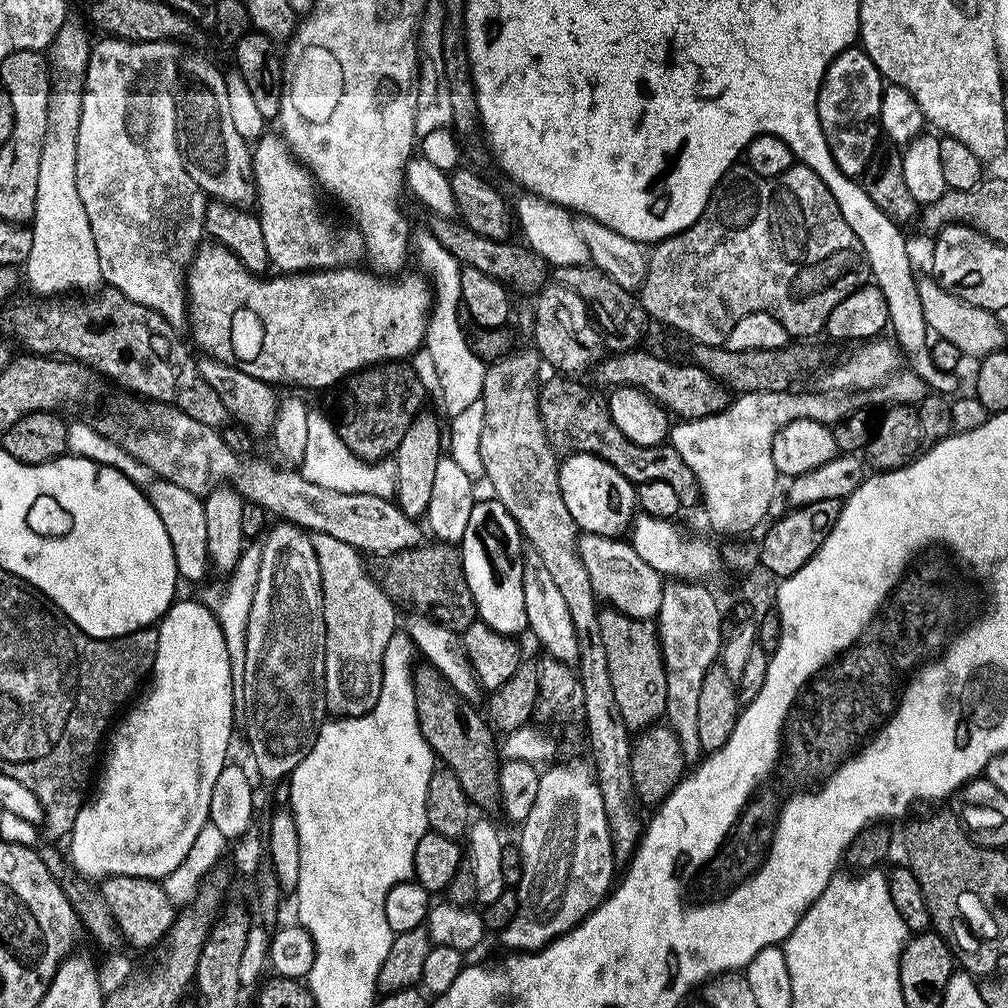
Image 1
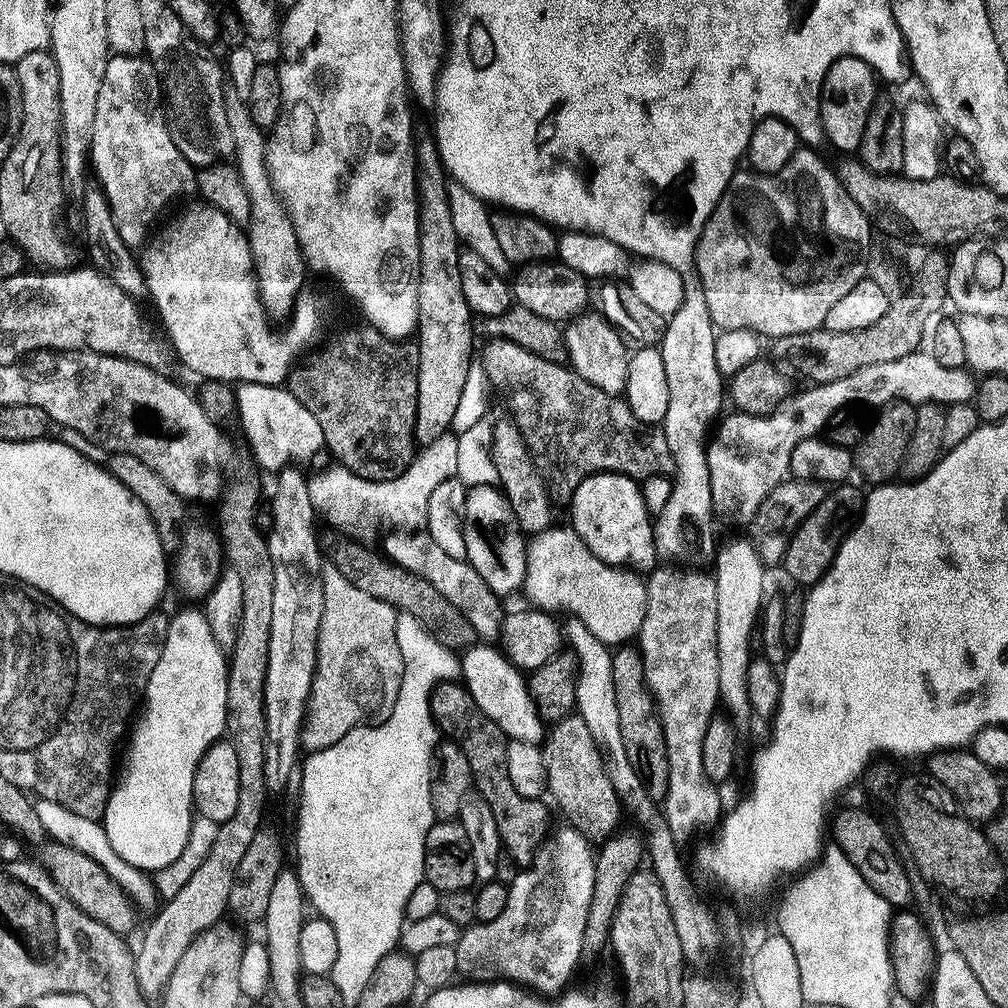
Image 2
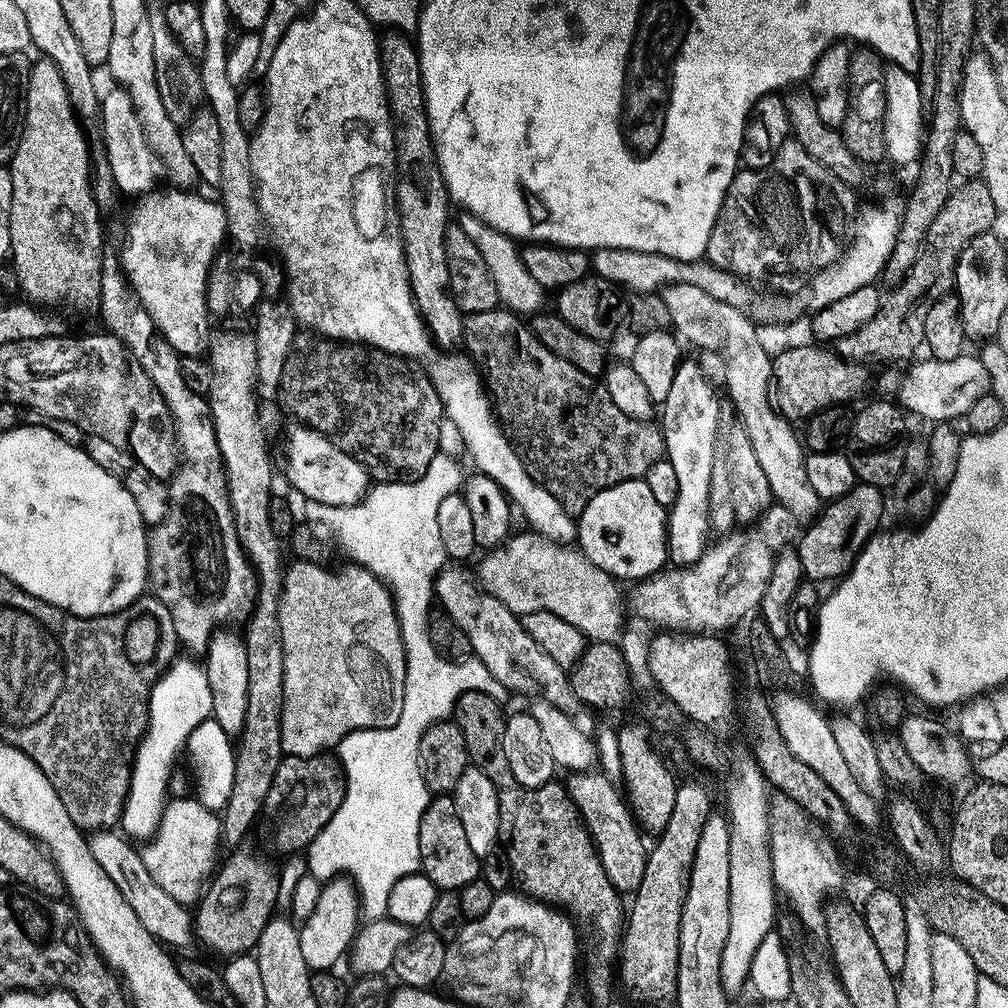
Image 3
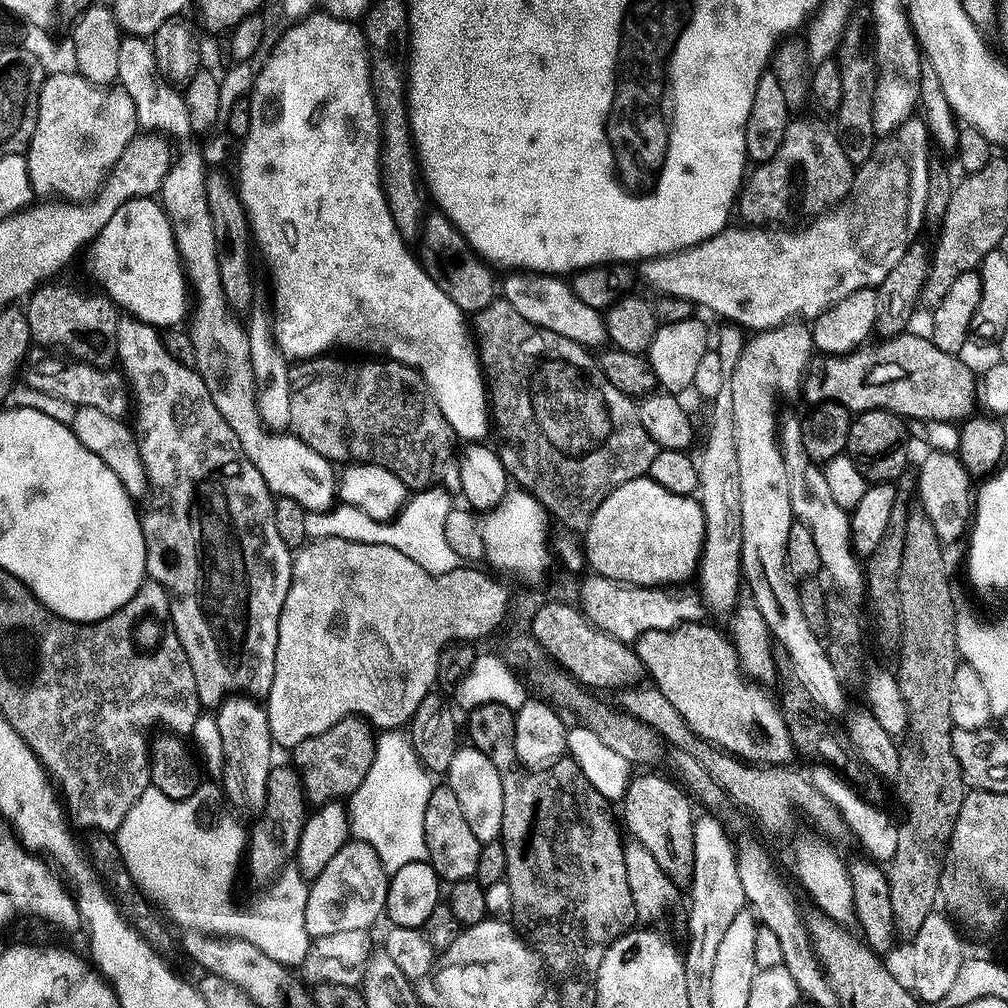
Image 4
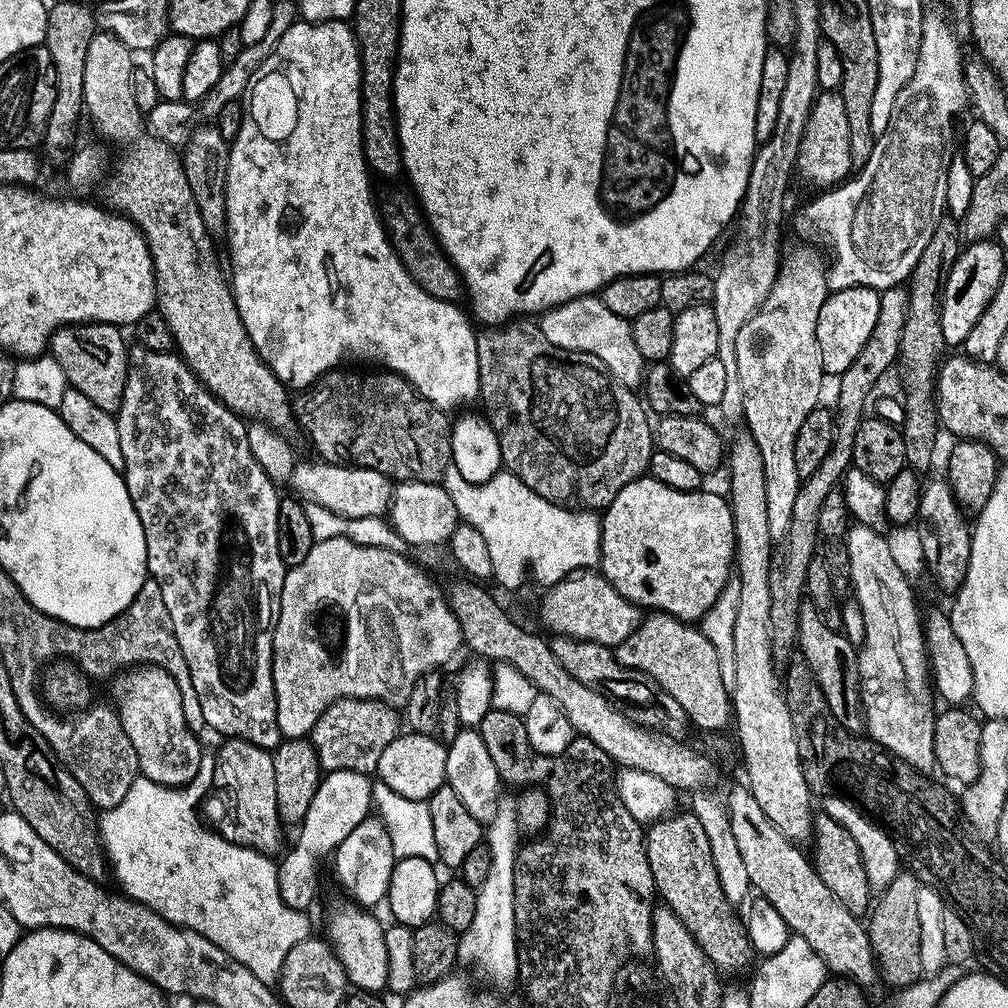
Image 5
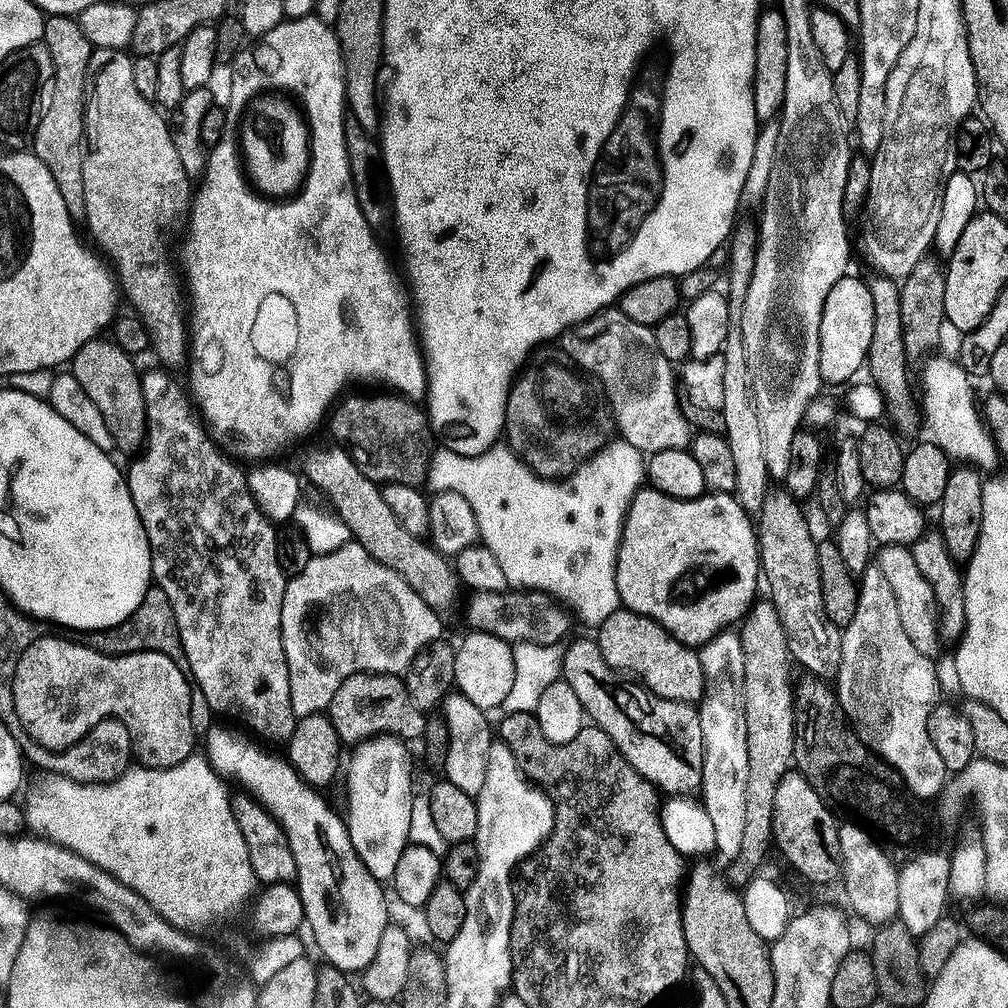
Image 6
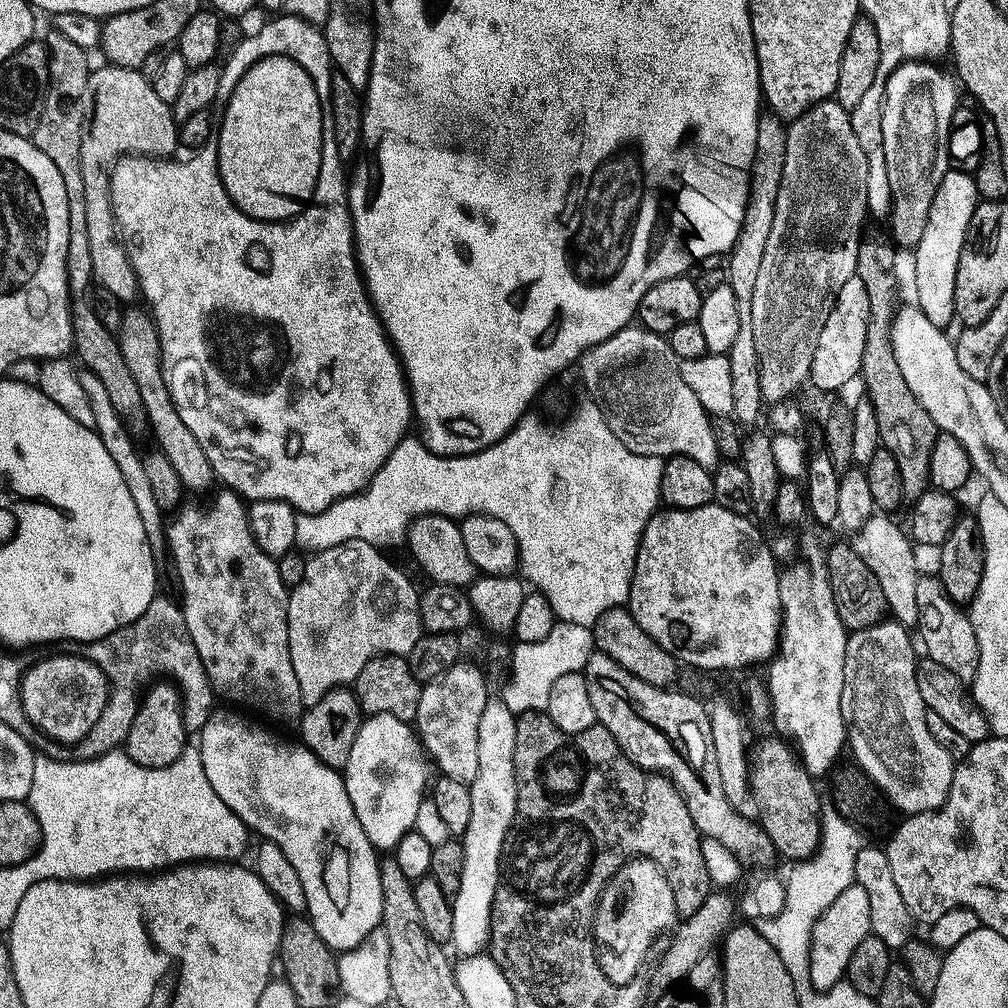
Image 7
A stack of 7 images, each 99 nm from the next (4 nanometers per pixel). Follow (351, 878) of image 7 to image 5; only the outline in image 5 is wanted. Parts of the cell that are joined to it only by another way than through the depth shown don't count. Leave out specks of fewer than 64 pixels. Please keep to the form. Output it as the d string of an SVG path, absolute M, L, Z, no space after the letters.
M356 902L350 904L340 904L328 916L328 933L327 939L332 945L332 949L336 952L336 957L342 962L342 966L348 975L349 985L353 989L359 990L364 994L380 994L388 988L388 975L390 974L390 958L388 957L388 947L386 946L386 938L388 933L385 925L380 925L380 920L371 911L365 910Z

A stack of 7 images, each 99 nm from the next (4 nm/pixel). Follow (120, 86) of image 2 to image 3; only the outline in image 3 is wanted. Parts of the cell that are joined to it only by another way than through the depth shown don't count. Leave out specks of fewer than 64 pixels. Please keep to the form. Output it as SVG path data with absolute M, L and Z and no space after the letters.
M115 90L102 100L102 121L104 120L104 142L108 146L106 159L112 168L117 189L131 198L139 198L157 191L161 187L160 179L165 179L164 163L160 156L148 145L148 135L136 107L127 92Z

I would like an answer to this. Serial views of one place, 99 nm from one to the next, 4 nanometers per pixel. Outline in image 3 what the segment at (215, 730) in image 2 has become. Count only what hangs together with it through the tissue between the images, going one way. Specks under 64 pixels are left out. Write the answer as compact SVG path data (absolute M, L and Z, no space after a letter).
M177 659L170 671L156 683L152 700L148 703L148 732L137 751L132 769L132 789L124 803L122 832L125 837L146 842L156 836L170 800L168 783L177 767L176 759L179 756L181 759L194 730L213 719L213 706L214 694L210 690L208 673L192 660Z

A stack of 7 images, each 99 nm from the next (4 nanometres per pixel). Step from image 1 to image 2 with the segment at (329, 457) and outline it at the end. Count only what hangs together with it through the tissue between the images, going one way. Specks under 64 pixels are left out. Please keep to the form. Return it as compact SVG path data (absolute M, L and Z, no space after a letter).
M452 432L443 435L417 455L416 462L406 474L386 483L372 483L358 478L348 469L334 466L330 472L309 479L312 506L317 512L322 512L324 508L338 512L342 508L348 522L358 522L361 518L381 519L389 521L390 526L398 530L419 531L428 523L431 498L438 486L457 477L458 453L458 436Z

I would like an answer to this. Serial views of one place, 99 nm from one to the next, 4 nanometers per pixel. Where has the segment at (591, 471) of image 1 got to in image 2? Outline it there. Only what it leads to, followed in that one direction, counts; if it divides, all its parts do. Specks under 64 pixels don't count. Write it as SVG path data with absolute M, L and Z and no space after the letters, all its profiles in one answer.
M617 475L591 476L570 501L571 527L602 562L638 572L651 571L658 562L654 517L644 501L641 485Z

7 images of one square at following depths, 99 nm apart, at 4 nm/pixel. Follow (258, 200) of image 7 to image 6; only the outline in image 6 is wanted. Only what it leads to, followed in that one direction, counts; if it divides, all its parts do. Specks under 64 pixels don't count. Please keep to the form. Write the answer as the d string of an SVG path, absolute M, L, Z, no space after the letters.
M264 86L246 100L242 112L228 112L226 118L224 132L234 132L240 176L248 192L268 208L292 204L292 190L306 168L306 132L292 112L292 96L294 88L290 86Z

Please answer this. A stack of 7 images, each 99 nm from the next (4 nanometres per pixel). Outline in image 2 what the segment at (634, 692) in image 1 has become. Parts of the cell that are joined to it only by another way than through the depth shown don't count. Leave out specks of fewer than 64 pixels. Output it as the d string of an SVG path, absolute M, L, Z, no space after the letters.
M632 646L621 647L613 655L613 670L614 690L617 692L618 700L619 725L622 726L622 737L626 746L627 757L633 763L634 770L640 773L654 801L663 801L668 795L670 762L666 754L664 727L660 722L660 714L656 711L656 702L652 699L652 691L644 682L644 663L641 662L639 651Z

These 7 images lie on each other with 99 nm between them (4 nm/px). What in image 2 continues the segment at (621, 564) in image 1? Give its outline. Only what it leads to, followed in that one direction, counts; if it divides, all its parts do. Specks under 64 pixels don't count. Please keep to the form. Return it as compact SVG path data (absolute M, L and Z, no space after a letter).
M553 526L541 532L527 549L528 565L522 592L528 595L527 603L533 609L548 614L569 612L571 619L582 622L598 642L607 646L624 646L637 639L648 601L648 586L643 575L602 562L571 526Z

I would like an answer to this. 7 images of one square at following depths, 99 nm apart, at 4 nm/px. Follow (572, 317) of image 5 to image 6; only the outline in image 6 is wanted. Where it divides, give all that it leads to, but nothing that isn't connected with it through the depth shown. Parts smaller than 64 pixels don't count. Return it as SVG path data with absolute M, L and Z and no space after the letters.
M609 310L601 312L599 316L592 316L564 333L563 344L564 352L569 356L567 359L581 373L596 372L597 378L604 383L604 392L612 403L616 424L624 435L621 436L623 443L645 454L691 449L694 429L683 416L678 372L656 349L653 329L638 326L634 318L626 318L622 311Z

